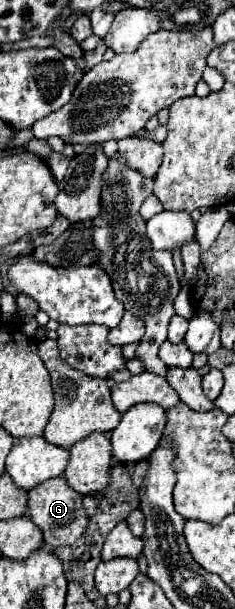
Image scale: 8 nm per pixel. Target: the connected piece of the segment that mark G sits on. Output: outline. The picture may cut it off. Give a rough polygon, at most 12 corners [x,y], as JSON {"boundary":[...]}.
{"boundary":[[65,478],[29,490],[27,516],[53,550],[73,544],[89,516]]}

